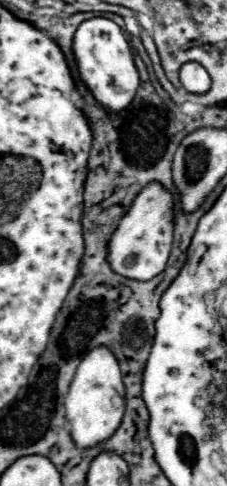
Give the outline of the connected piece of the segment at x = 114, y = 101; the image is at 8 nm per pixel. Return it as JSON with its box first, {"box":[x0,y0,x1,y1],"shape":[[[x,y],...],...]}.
{"box":[72,17,140,115],"shape":[[[94,17],[80,23],[80,27],[74,33],[72,51],[82,83],[88,87],[88,91],[94,95],[100,107],[104,107],[110,115],[116,115],[132,103],[140,79],[138,79],[138,71],[134,65],[128,39],[114,21],[106,17]]]}

